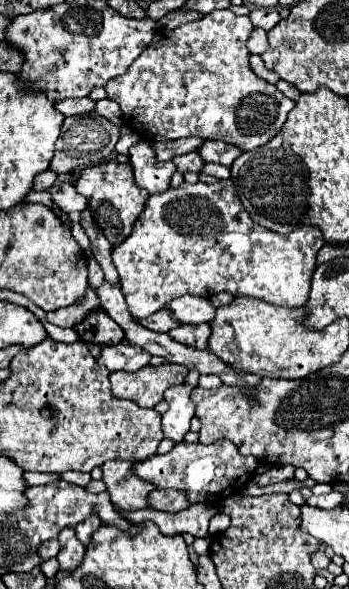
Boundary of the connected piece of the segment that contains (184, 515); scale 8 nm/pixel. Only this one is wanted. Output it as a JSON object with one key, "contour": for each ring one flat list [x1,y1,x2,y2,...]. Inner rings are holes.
{"contour":[[206,503,190,505,188,509,182,509,178,513,164,513,164,511,154,511,154,509,138,509,136,511,122,511,114,505,118,513,132,521,132,523,146,523,152,521,160,527,164,535,198,535,206,537,208,535,208,521,218,513,218,505,210,507]]}

